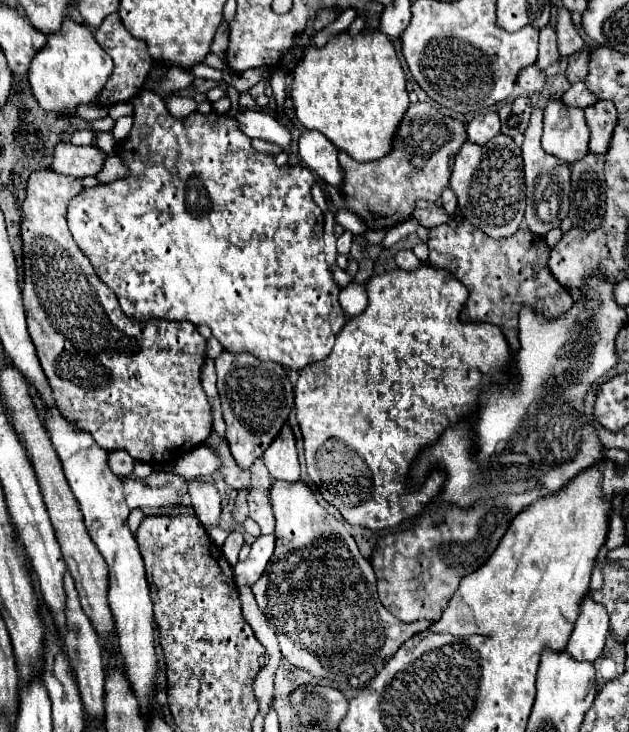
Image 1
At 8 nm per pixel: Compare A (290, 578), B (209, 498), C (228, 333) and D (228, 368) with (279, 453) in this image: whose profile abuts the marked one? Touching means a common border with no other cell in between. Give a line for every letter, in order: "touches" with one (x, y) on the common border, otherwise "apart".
A: touches (286, 480)
B: apart
C: apart
D: touches (273, 438)

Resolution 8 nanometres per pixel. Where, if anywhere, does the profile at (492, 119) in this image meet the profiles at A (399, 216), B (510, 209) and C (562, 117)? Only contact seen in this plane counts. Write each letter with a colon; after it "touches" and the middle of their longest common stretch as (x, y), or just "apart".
A: touches (466, 132)
B: touches (485, 142)
C: apart

